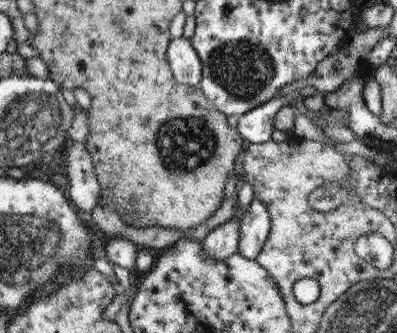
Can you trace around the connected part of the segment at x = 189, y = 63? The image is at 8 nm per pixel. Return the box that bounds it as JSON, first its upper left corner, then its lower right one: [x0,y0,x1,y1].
[168,37,204,88]

